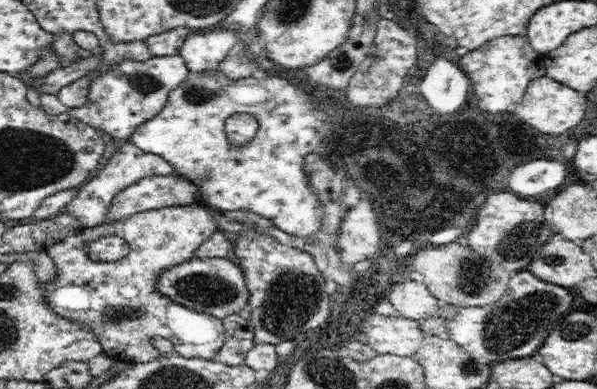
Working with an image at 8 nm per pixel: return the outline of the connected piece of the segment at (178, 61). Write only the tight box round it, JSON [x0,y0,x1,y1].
[68,54,188,141]

